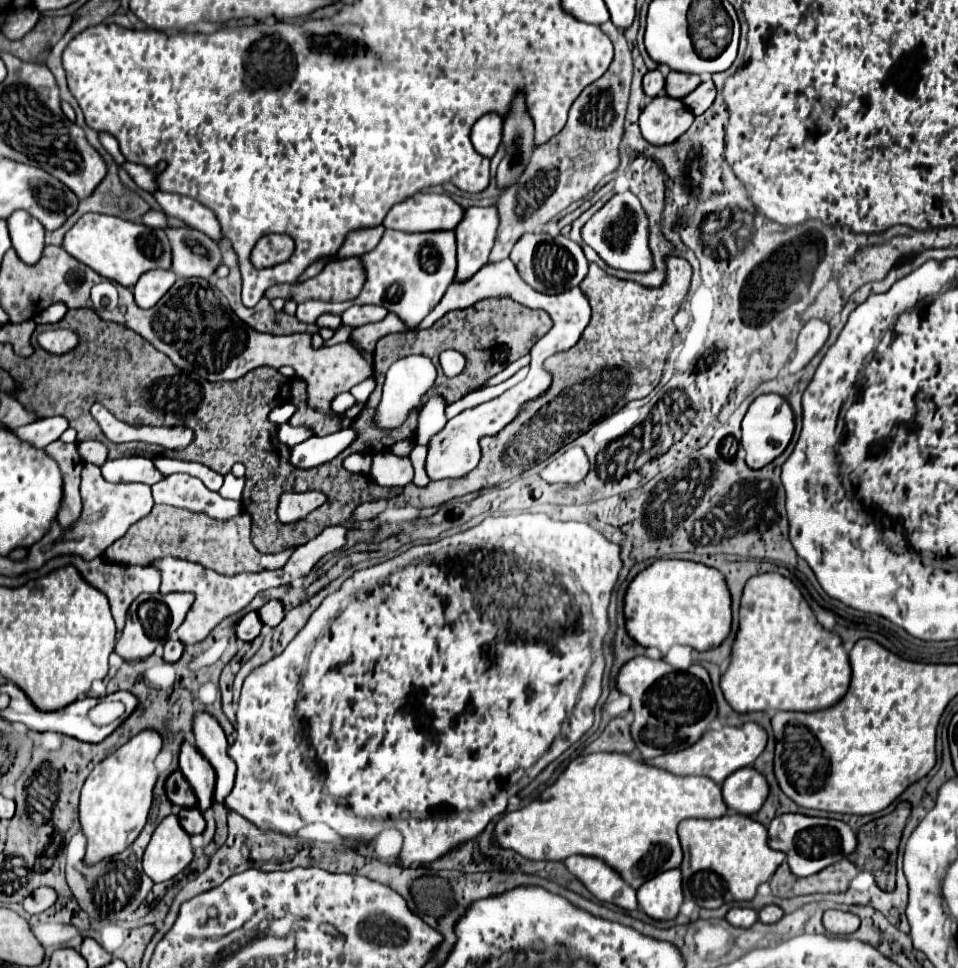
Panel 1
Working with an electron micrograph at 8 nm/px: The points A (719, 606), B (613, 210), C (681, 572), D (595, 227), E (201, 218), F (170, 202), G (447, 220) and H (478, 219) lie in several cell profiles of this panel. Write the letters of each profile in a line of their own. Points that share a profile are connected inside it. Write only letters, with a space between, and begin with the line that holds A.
A C
B D
E F
G
H

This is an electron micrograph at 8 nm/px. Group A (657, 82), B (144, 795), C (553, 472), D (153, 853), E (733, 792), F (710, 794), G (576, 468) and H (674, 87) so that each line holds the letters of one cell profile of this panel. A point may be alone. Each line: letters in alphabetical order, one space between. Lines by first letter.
A
B
C G
D
E
F
H

